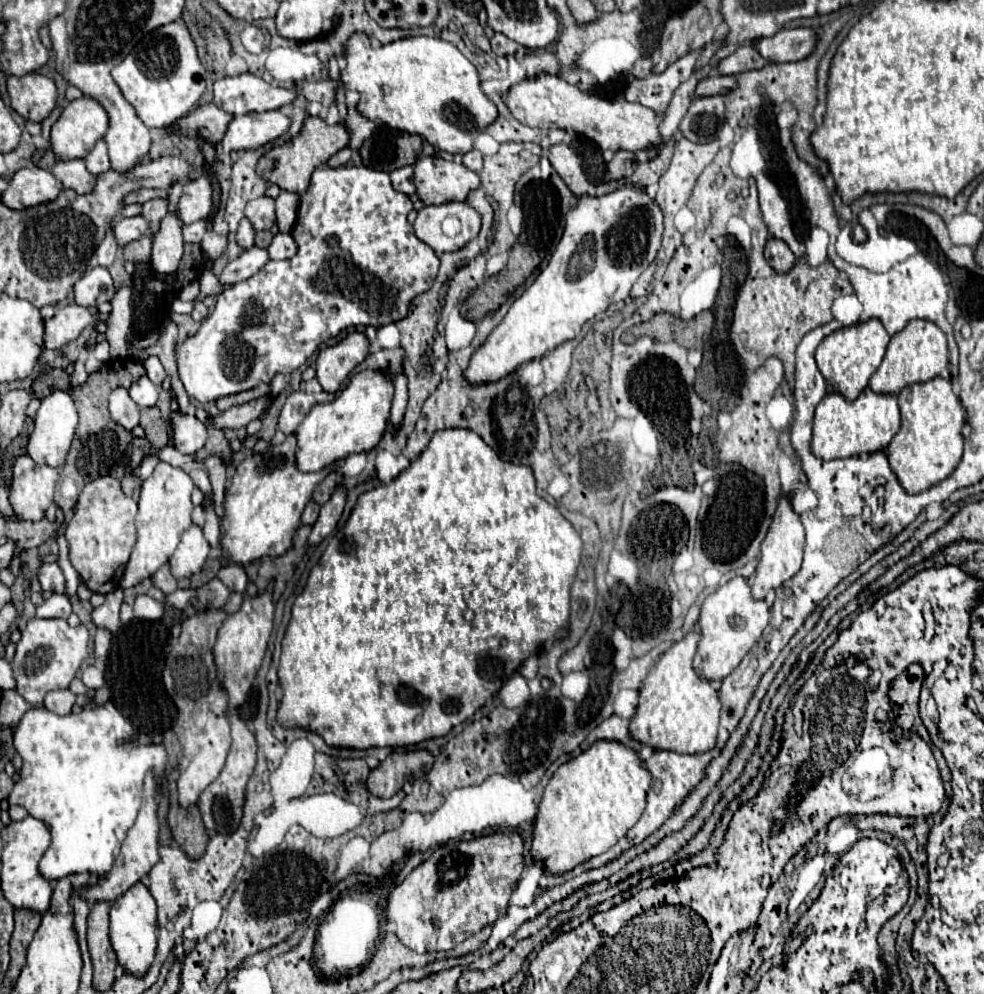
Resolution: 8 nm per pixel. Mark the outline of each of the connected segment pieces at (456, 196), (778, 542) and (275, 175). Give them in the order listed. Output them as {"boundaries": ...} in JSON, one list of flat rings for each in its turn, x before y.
{"boundaries":[[[421,157,415,163,413,181,425,205,465,201,467,193,479,187,477,173,469,171,461,161,447,161,441,157]],[[779,497,777,511,773,517,773,523,761,543,761,559,757,565,757,573,751,581,753,585,753,597,763,599,769,589,777,589,783,585,783,581,791,579,799,569,801,569,801,559,803,559,803,543,805,543,805,531,799,515,793,511,791,503,787,497]],[[307,117,303,121,303,127,301,127,297,137,293,137,291,141,287,141,281,147,273,147,271,151,267,151,259,159,257,173,259,173,259,177,267,179,269,183,279,185,283,191,291,191,291,193,301,195,301,193,307,191,311,173,317,167,321,167,331,155,335,155,339,149,343,149,347,145,349,145,349,129,345,127,345,123,327,125,319,117]]]}

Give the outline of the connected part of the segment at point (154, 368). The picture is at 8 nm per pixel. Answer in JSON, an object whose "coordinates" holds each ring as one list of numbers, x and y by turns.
{"coordinates":[[153,355,153,357,147,357,143,365,145,365,145,371,147,371,147,377,149,377,155,385,161,385,163,379,165,379,165,369,163,369,159,357,155,357,155,355]]}

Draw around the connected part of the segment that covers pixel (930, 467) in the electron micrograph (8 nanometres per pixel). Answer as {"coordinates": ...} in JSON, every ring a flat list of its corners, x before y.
{"coordinates":[[933,377,925,383,913,383,903,387,899,393,899,407,901,407,901,429,887,447,889,465,893,473,899,477,899,483,905,487,907,493,921,493,937,485,939,481,947,479,953,473,953,469,959,465,963,455,961,429,965,425,965,409,959,397,953,393,951,379,945,379,945,377]]}

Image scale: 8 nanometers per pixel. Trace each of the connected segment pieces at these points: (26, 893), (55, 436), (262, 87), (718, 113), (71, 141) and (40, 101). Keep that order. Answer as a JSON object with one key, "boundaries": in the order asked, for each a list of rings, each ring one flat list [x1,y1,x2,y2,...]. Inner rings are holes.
{"boundaries":[[[29,815,23,821,9,823,7,827,3,827,1,837,3,837,1,889,3,889,5,897,7,897,7,901,15,909,35,909,39,913,45,913,49,909,53,887,51,887,51,881,45,879,39,873,39,861,41,861,43,853,47,851,47,847,51,843,49,827,43,821]],[[51,391,43,401,41,407,35,415,35,427,33,433,29,435,29,445,27,445,27,453,35,463,45,463,51,467,61,467,65,463,67,451,71,447,71,439,75,435,75,427,77,427,77,409,75,403,71,399,71,395,67,391]],[[243,73,237,77,223,77,213,83,213,103,231,115,245,115,251,111,271,111,289,105,295,91,265,83,261,77]],[[721,95,695,97,679,129,689,141,707,143,717,137,723,123,725,123,725,105]],[[91,97,75,99,63,109,61,117,51,127,51,137,49,137,51,151,55,153,55,157,59,161,87,157,87,153,93,149,95,141,101,139,105,135,105,131,107,131,107,113,105,113,105,109]],[[39,73,7,77,7,93,11,107,31,121,43,121,57,105,55,83]]]}

